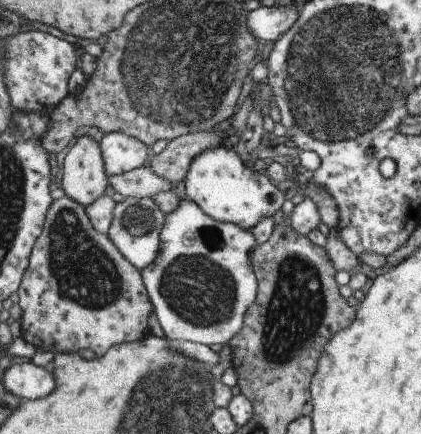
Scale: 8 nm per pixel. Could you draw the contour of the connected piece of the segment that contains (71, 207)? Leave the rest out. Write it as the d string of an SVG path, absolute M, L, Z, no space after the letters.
M65 196L51 201L16 293L21 308L17 334L37 351L77 353L81 349L91 349L95 355L103 355L115 343L141 341L152 334L147 328L147 319L153 307L143 286L140 271L119 255L106 235L97 233L91 227L84 207Z

